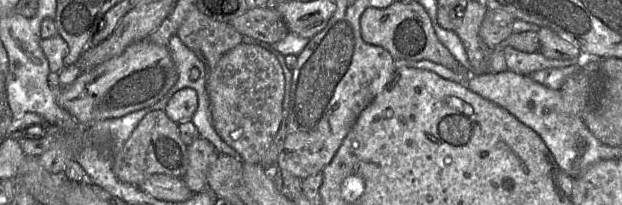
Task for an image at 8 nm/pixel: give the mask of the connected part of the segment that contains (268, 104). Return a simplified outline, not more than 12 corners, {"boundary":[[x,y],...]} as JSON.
{"boundary":[[240,43],[207,76],[212,124],[261,164],[281,123],[277,58]]}

